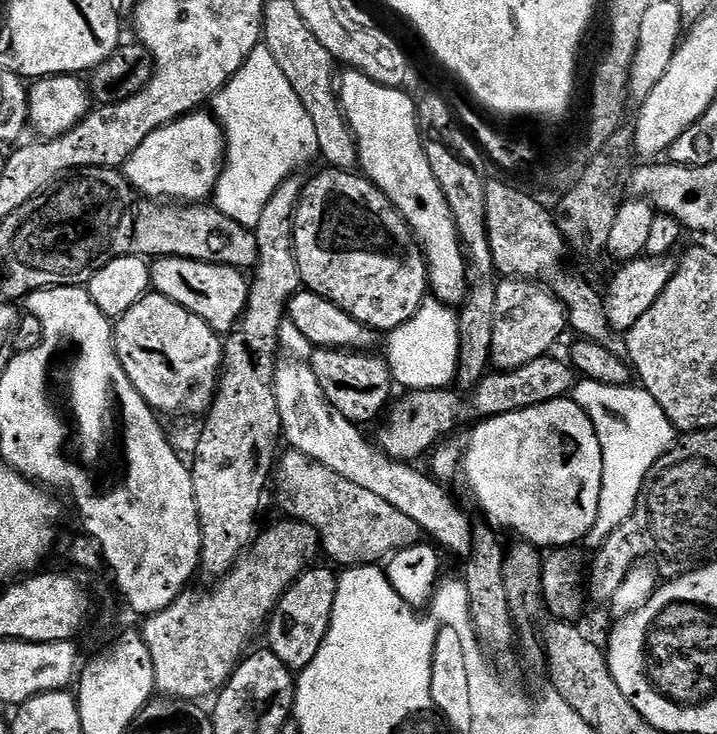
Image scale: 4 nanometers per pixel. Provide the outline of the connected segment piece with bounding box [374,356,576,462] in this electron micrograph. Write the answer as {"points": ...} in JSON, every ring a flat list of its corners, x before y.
{"points":[[545,356,538,358,536,361,532,361,516,370,494,372,492,376,491,374,485,375,470,393,452,396,450,394,451,391,446,388,407,391,402,395,404,397,389,407,385,415,385,418,387,418,379,428,376,438,374,437,379,451,393,460,414,462,416,461,414,459,420,457,424,451,428,448,429,450,433,449,441,441,441,439,439,440,441,434,452,431,457,424,464,424,466,422,468,422,467,424,476,424,481,420,520,411,569,395,576,384,575,371,565,361,562,363,552,357]]}

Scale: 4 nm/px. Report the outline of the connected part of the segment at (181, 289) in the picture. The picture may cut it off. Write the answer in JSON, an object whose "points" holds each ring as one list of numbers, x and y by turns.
{"points":[[161,256,153,259,151,269,151,291,157,296,165,296,170,302,186,309,190,315,209,324,217,334,227,334,236,327,243,315,244,307,248,305,247,281,243,271,239,268,222,266,221,264,207,264,197,260,187,260,177,256]]}

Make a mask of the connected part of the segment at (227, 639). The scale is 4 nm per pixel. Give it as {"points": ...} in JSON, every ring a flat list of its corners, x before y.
{"points":[[284,518,281,524,276,524,273,528,268,528,259,533,252,540,250,547,241,555,240,559,236,561,236,565,230,569,230,571,222,577,219,577,215,581,213,590,209,596,191,596,191,594,185,594,175,600,166,610,162,610,158,614,147,617,143,621,144,633,142,633,142,639,148,656,152,659,152,683,155,691,159,693,161,697,171,698,177,702,185,702,184,700,200,700,203,696,211,697,213,694,219,693,220,689,224,687,226,681,231,678,232,672,236,669,236,665,240,663,242,657,245,655,246,649,244,647,248,644,248,639,256,632,256,627,263,625,267,621,268,617,272,615,273,610,276,608,276,603,282,598,282,594,286,594,286,590,289,588,300,575,308,571,309,567,317,563,316,552,318,556,318,537,316,531,309,528,307,524,301,522,296,518]]}

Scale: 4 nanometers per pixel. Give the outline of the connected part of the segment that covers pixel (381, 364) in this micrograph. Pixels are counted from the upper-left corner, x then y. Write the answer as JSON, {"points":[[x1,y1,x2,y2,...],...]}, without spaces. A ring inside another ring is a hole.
{"points":[[319,349,310,358,312,364,312,374,325,398,332,405,331,411,339,416,341,421,365,426,379,413,383,413,385,406,389,403,390,388,392,389,392,379,388,364,383,357,364,356,362,354,346,354,344,350]]}

